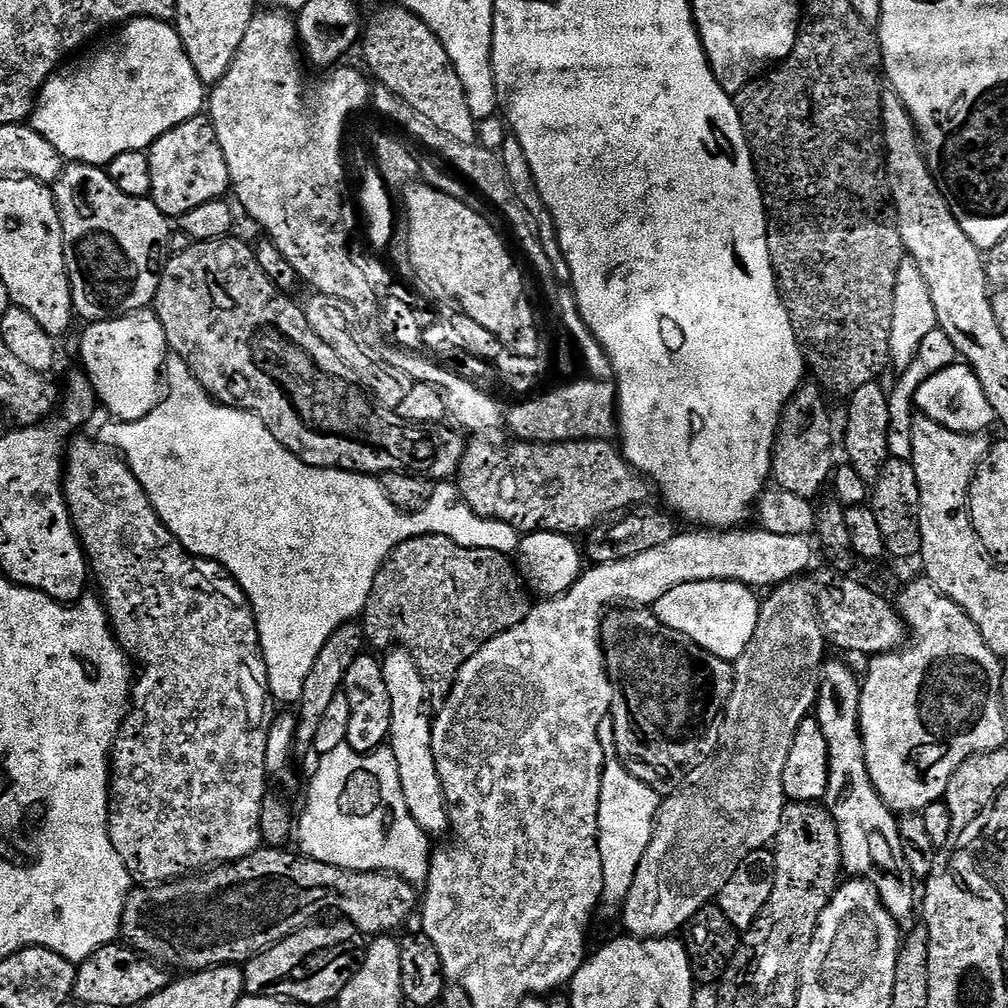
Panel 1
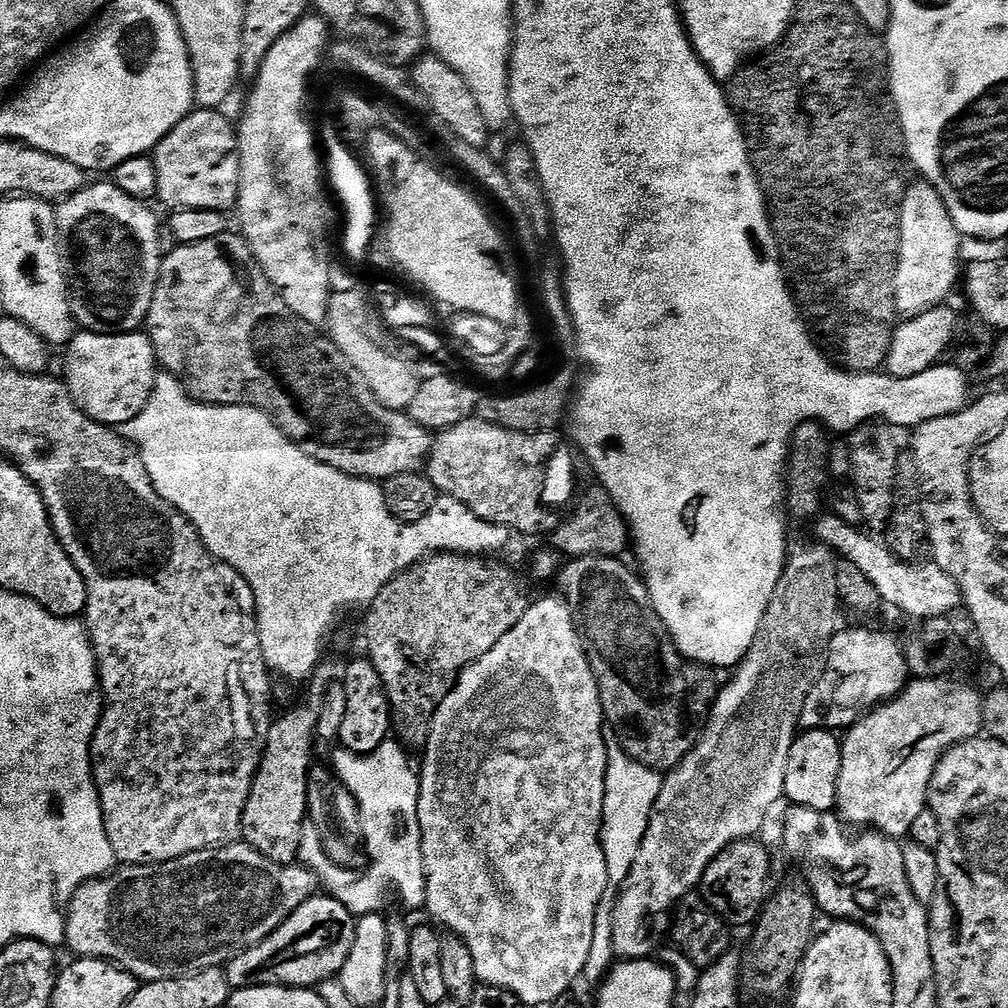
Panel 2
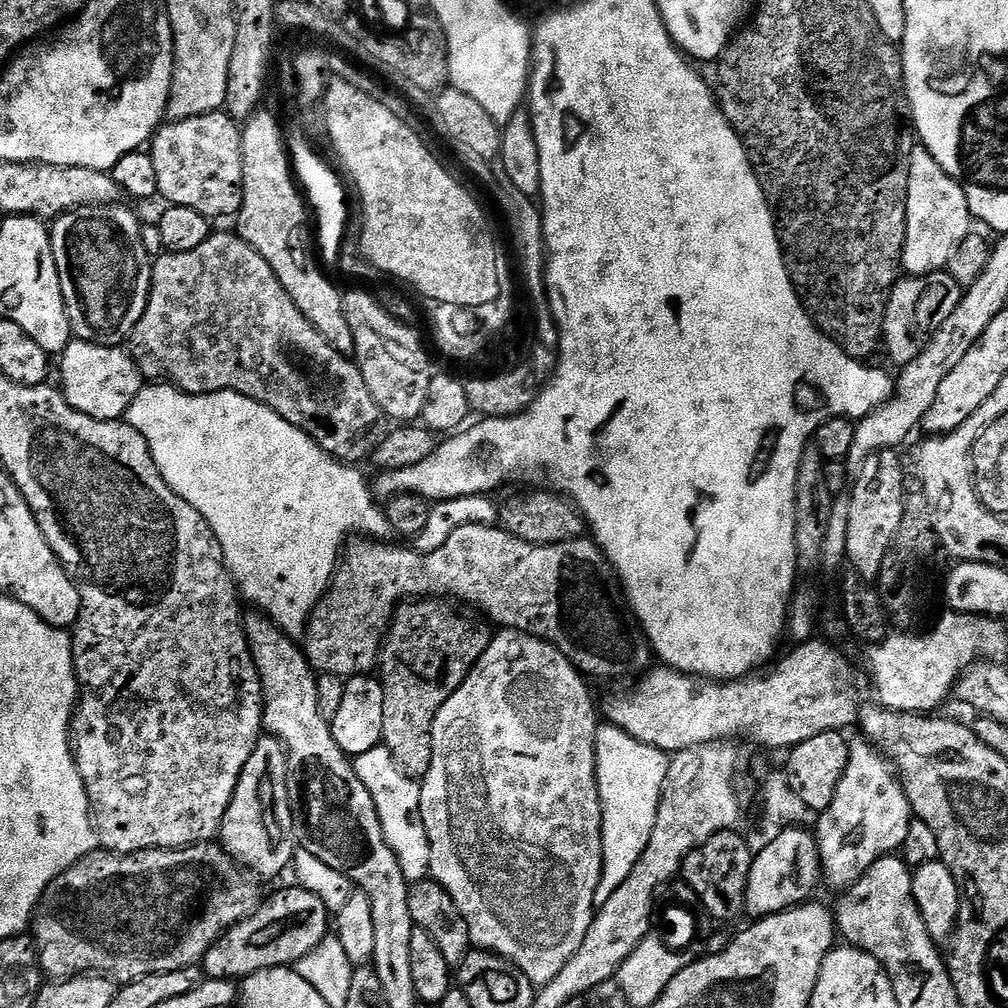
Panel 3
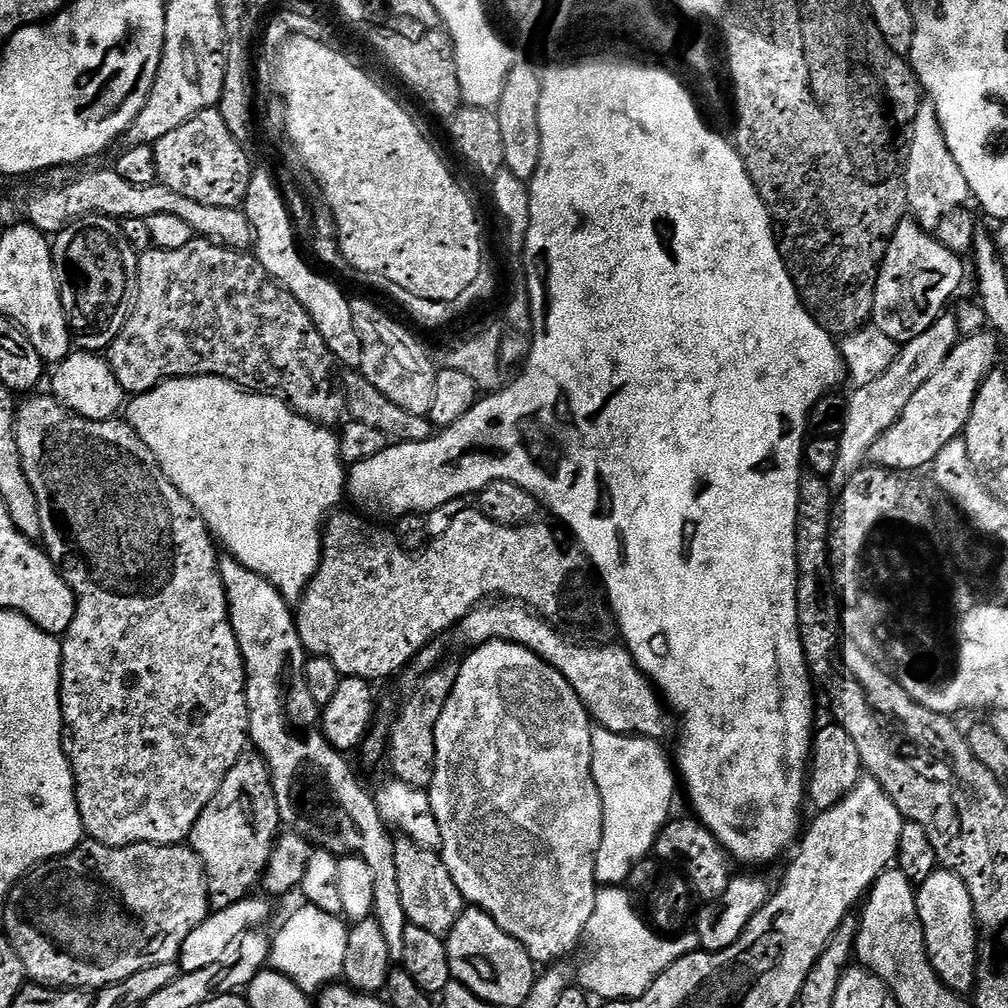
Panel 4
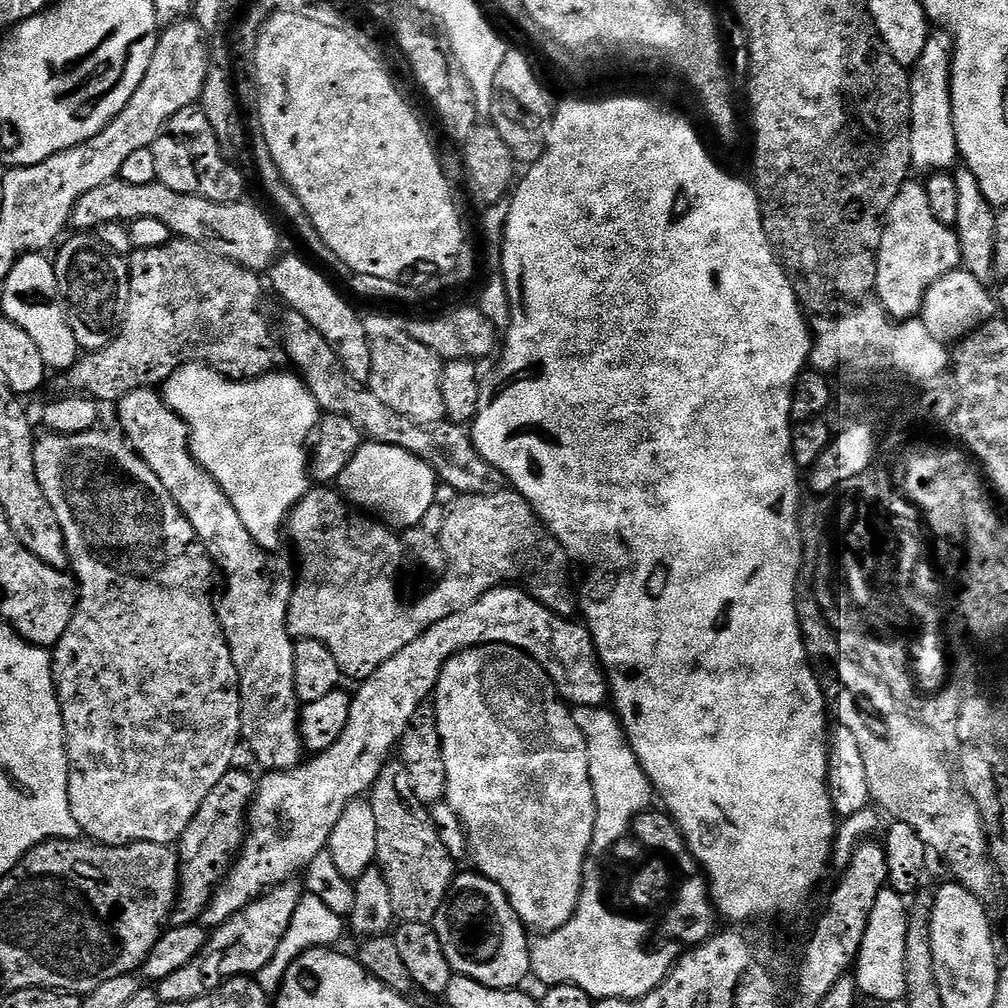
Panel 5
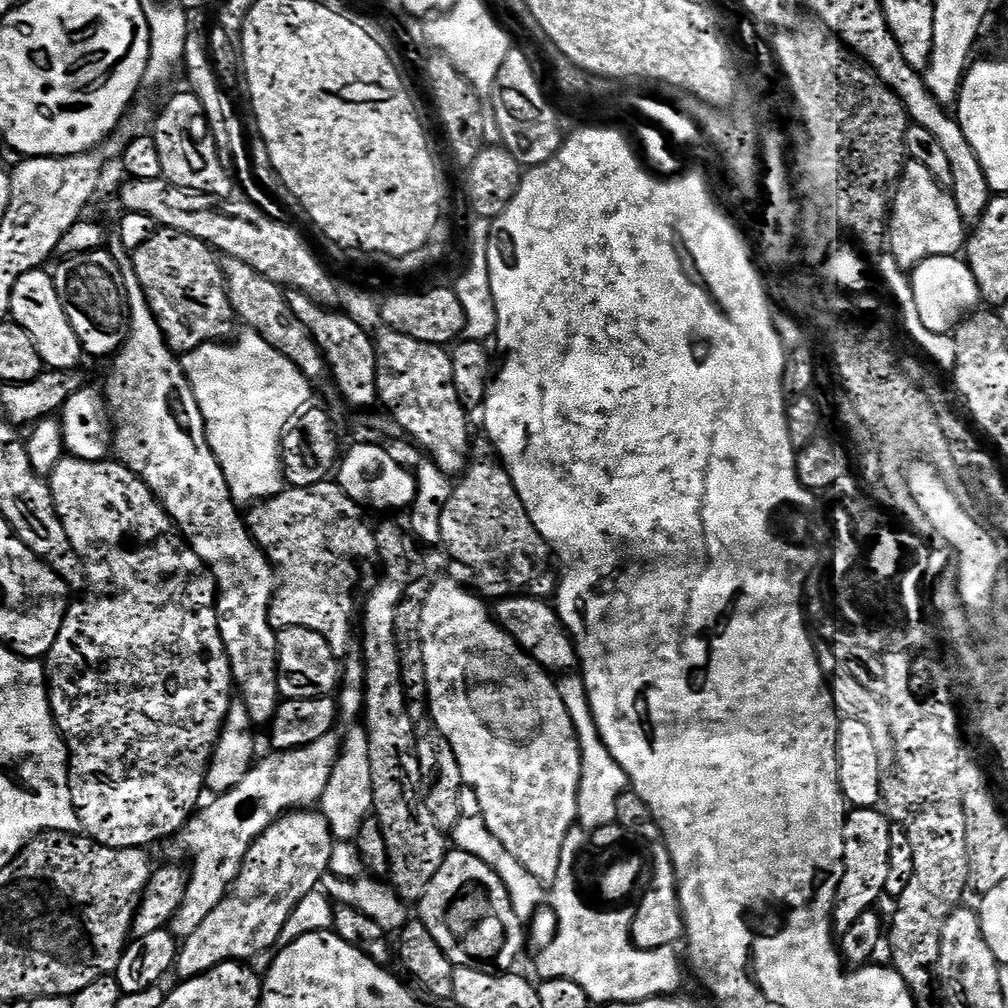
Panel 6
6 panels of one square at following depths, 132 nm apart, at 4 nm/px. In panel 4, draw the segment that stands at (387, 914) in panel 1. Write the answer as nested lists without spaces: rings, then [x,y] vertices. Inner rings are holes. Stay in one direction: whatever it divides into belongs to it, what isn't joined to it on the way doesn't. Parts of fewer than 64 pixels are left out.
[[[81,842],[68,856],[59,856],[38,868],[32,869],[8,896],[6,910],[2,914],[4,920],[3,935],[8,937],[10,946],[22,958],[24,975],[31,983],[42,988],[58,988],[61,990],[99,990],[114,982],[122,982],[130,978],[130,974],[138,974],[138,970],[146,970],[150,966],[176,964],[180,959],[182,944],[190,938],[198,926],[210,915],[208,903],[208,876],[204,873],[204,863],[191,846],[184,844],[131,844],[125,848],[111,848],[95,842]]]

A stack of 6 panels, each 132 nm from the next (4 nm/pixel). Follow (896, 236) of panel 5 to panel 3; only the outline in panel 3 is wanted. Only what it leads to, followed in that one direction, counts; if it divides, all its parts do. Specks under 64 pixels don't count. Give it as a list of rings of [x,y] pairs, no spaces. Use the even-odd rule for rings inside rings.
[[[941,270],[930,272],[926,276],[909,276],[897,279],[896,285],[888,293],[888,305],[884,315],[883,351],[888,351],[890,359],[896,366],[903,366],[914,362],[918,354],[932,340],[935,334],[954,314],[954,306],[958,306],[962,295],[960,283],[951,274],[951,271]]]

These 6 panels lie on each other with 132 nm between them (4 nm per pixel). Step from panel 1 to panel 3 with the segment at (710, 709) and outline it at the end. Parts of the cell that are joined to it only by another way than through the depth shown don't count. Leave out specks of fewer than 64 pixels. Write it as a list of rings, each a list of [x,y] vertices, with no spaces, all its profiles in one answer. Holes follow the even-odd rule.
[[[460,524],[443,546],[425,553],[412,546],[399,548],[396,544],[384,544],[388,542],[380,538],[349,539],[328,591],[308,619],[302,644],[308,663],[325,676],[351,678],[371,673],[377,667],[384,634],[399,605],[413,598],[451,598],[469,609],[479,610],[493,625],[500,624],[496,626],[501,629],[524,632],[553,644],[585,677],[636,678],[653,667],[654,653],[648,635],[632,613],[627,596],[622,594],[612,563],[591,539],[531,544],[499,526],[491,528],[490,524]]]

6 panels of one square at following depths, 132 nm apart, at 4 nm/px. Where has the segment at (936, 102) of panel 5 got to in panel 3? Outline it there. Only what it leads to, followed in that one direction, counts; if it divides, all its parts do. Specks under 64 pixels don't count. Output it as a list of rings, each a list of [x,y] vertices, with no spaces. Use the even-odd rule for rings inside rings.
[[[918,146],[910,154],[910,182],[908,183],[908,221],[902,268],[909,276],[926,276],[930,272],[947,269],[952,263],[958,246],[973,231],[974,217],[968,209],[968,199],[962,186],[929,154],[928,149]]]

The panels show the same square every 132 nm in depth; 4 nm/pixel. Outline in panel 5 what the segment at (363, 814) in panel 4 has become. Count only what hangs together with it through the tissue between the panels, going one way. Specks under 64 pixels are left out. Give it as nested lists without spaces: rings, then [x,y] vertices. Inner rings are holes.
[[[140,388],[137,392],[126,394],[126,398],[118,401],[120,408],[119,431],[125,440],[131,444],[141,458],[158,474],[158,482],[166,486],[166,490],[174,498],[174,502],[182,510],[182,514],[194,526],[198,538],[212,557],[215,567],[224,571],[224,580],[228,589],[224,597],[218,600],[218,615],[220,625],[224,631],[226,642],[232,651],[234,666],[240,683],[240,709],[242,710],[242,730],[240,731],[243,743],[248,744],[250,751],[256,755],[256,760],[264,770],[283,770],[294,768],[301,763],[306,749],[300,735],[300,710],[302,701],[294,690],[294,638],[288,633],[288,607],[294,587],[294,576],[288,573],[288,568],[269,549],[258,546],[242,526],[242,518],[238,518],[238,510],[226,498],[220,488],[220,483],[205,472],[192,456],[192,437],[188,424],[164,400],[159,391],[150,388]]]

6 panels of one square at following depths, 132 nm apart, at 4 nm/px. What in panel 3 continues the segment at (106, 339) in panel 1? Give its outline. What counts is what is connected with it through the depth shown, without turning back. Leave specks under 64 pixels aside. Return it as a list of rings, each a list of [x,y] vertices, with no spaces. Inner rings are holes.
[[[73,339],[59,360],[59,383],[68,404],[74,406],[74,410],[95,420],[118,420],[127,417],[128,408],[140,393],[142,377],[138,366],[123,347],[90,344],[87,340]]]

